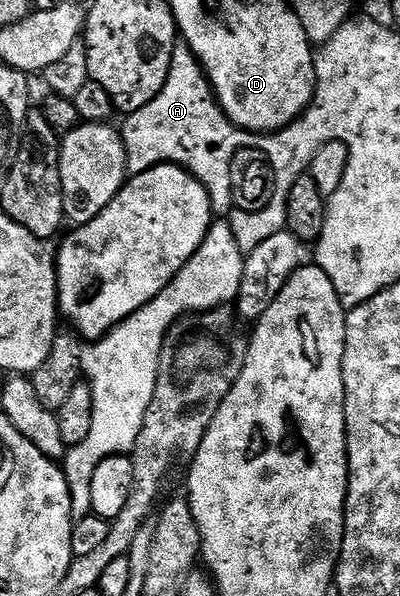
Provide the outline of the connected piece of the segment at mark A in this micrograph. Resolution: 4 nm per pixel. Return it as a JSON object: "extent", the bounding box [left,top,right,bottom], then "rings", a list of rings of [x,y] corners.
{"extent":[121,43,257,218],"rings":[[[176,43],[169,78],[161,94],[157,94],[153,102],[149,102],[141,110],[130,113],[124,120],[127,121],[121,124],[121,135],[127,151],[127,170],[131,176],[156,168],[159,164],[177,164],[193,173],[205,186],[211,198],[212,213],[216,217],[227,218],[232,215],[231,208],[233,209],[235,204],[235,187],[233,186],[235,157],[250,150],[257,142],[257,138],[253,138],[253,132],[246,132],[245,129],[239,128],[224,114],[223,107],[216,100],[207,75],[199,64],[199,59],[191,53],[188,44]]]}

